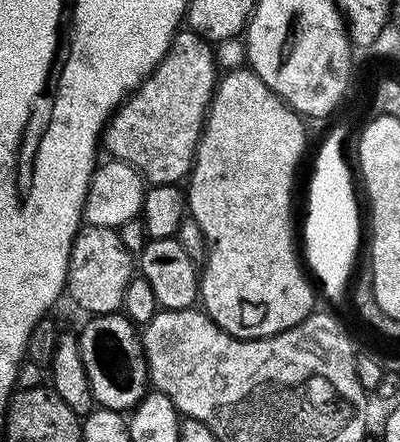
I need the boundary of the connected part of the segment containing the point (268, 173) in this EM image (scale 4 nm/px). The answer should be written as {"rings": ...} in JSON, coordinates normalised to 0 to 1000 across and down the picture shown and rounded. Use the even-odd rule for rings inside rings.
{"rings":[[[620,152],[570,158],[543,186],[543,201],[533,208],[533,231],[523,235],[523,260],[513,269],[513,292],[503,299],[503,312],[493,326],[483,380],[475,382],[468,403],[468,421],[473,419],[473,428],[468,425],[468,473],[498,505],[513,534],[513,554],[523,561],[508,615],[498,627],[500,688],[508,692],[508,706],[548,742],[575,753],[580,762],[615,767],[683,762],[713,744],[738,740],[760,717],[785,706],[783,654],[788,663],[788,645],[768,624],[765,602],[748,579],[745,548],[743,554],[733,548],[733,407],[743,400],[743,380],[750,378],[753,353],[763,346],[760,281],[765,276],[755,260],[728,244],[695,210],[678,206],[678,197],[668,197],[668,188],[658,188],[658,179],[648,179],[648,170],[638,170],[633,158]]]}

